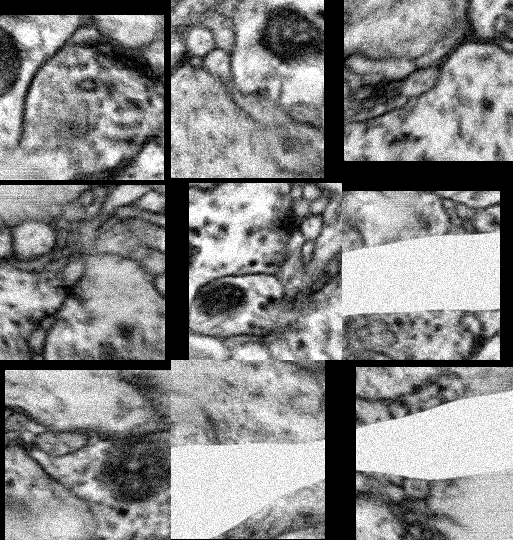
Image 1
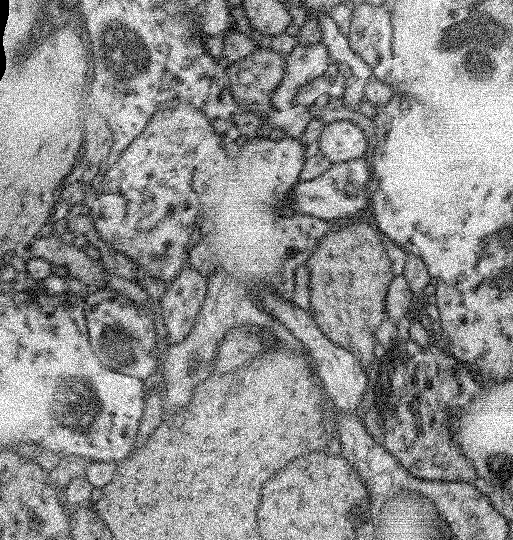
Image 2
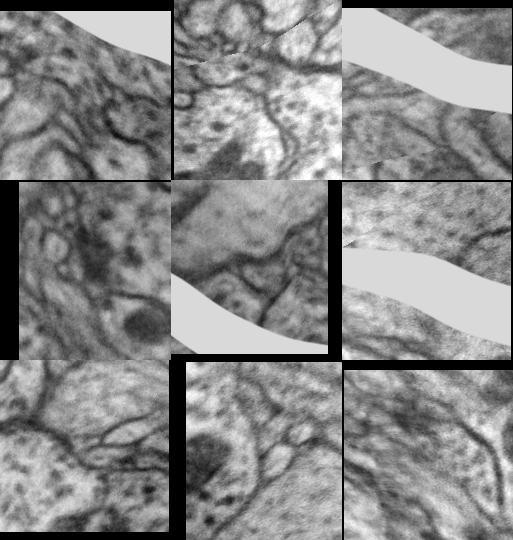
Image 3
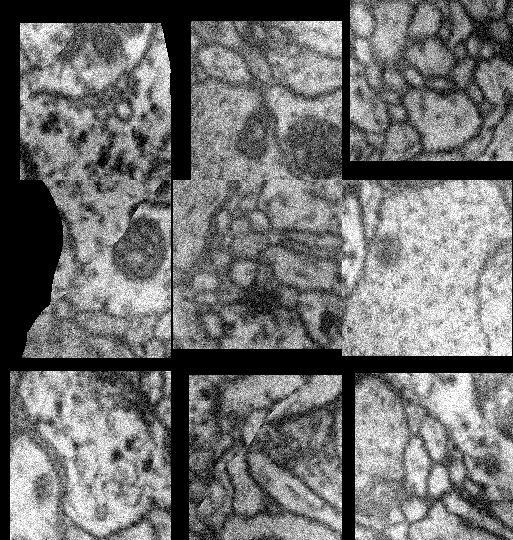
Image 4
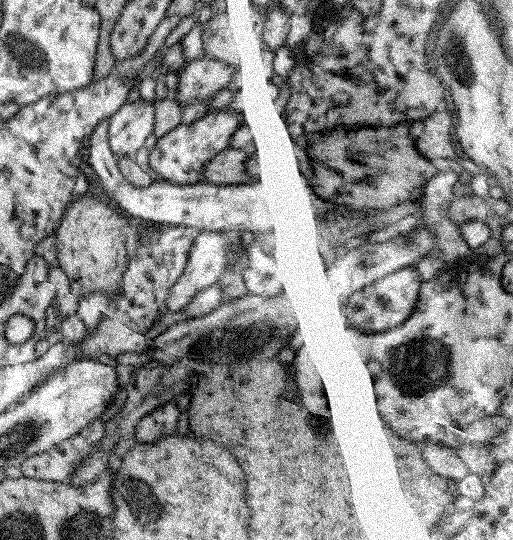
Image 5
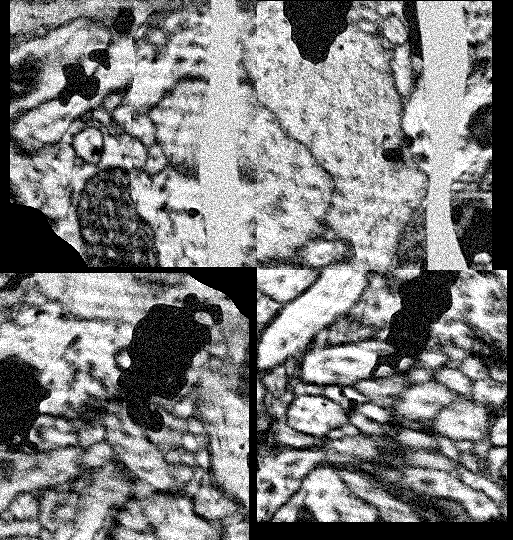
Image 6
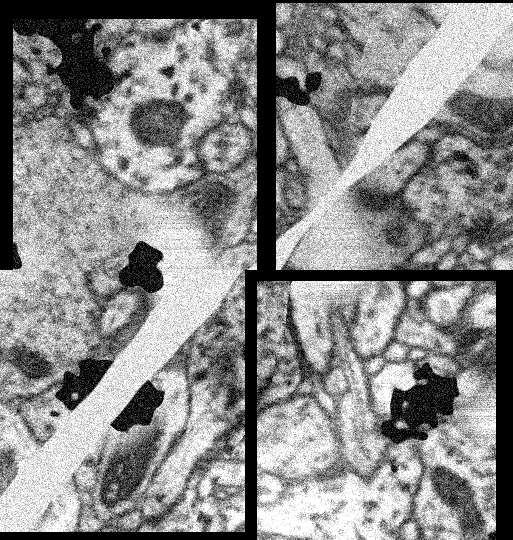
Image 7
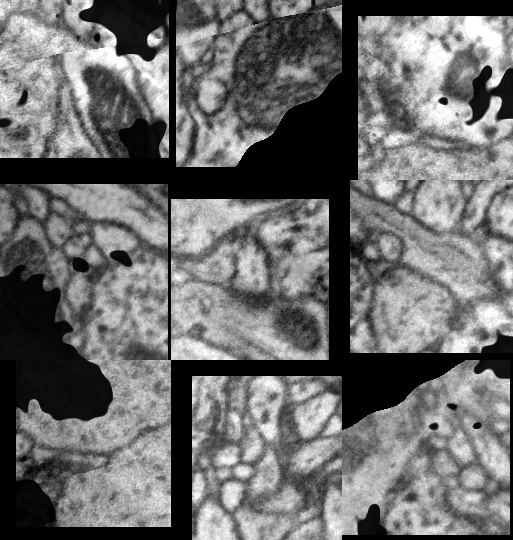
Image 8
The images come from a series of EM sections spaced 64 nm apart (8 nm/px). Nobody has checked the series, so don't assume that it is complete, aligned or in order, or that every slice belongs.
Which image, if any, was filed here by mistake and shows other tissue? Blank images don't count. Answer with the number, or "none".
none

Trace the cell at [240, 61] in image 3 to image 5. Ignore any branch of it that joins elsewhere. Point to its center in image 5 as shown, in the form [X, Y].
[129, 38]

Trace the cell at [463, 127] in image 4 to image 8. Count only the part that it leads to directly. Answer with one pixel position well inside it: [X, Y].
[216, 538]

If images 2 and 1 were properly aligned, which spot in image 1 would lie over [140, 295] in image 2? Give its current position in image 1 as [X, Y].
[271, 325]

